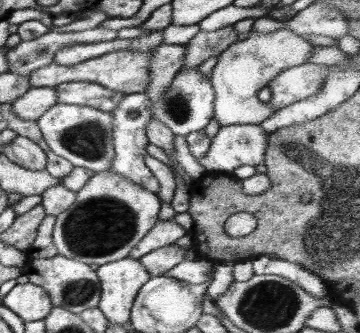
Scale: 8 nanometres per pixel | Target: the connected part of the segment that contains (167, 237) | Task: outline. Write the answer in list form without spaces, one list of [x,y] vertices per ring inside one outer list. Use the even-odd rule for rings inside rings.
[[[158,219],[156,224],[152,225],[150,232],[132,248],[129,252],[129,257],[133,259],[142,258],[142,256],[152,252],[152,250],[172,245],[178,238],[182,238],[182,236],[188,233],[189,229],[180,226],[180,224],[174,222],[174,219]]]

